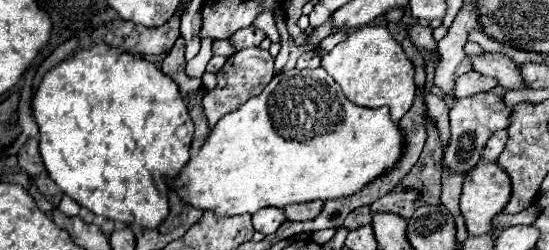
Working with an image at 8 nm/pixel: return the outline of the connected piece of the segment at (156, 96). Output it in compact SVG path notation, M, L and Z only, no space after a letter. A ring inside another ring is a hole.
M96 45L50 69L38 85L32 107L34 121L40 127L40 153L44 165L48 175L66 195L96 217L144 229L154 229L164 223L168 217L166 179L176 179L188 163L194 135L188 107L172 79L146 59L136 59L118 49Z

